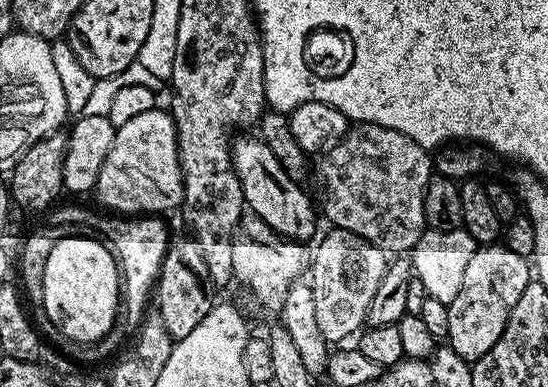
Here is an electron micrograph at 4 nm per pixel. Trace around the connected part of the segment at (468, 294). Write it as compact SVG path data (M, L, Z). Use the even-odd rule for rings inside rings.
M498 242L478 247L476 254L467 265L467 271L463 273L463 287L459 289L455 302L448 304L448 347L453 348L455 354L459 354L459 358L470 362L483 358L483 354L487 354L487 350L491 350L491 346L495 346L495 342L499 342L499 338L511 318L511 310L515 310L515 302L519 302L519 297L523 294L523 290L527 290L530 279L530 261L526 257L507 250L504 243Z

